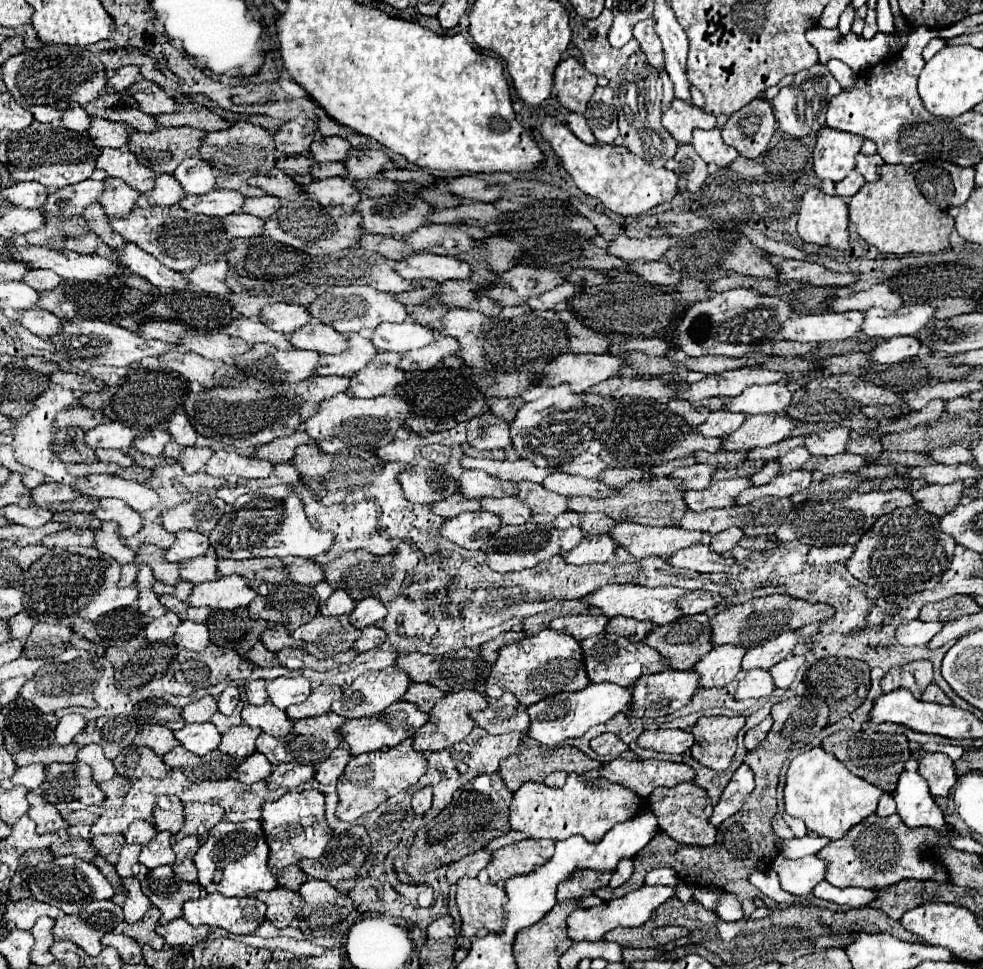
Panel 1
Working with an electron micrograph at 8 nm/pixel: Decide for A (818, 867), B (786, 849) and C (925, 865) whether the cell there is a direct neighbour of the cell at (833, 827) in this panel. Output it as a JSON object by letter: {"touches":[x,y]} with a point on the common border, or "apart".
{"A":"apart","B":{"touches":[820,834]},"C":{"touches":[853,826]}}

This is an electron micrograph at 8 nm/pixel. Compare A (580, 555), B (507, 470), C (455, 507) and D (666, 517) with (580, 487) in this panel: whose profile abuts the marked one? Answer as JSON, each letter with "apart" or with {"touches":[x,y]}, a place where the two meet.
{"A":"apart","B":{"touches":[546,476]},"C":"apart","D":{"touches":[593,498]}}

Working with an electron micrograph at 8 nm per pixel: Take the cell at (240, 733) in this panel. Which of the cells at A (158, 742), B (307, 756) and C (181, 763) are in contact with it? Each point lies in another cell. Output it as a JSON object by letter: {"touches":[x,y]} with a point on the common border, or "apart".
{"A":"apart","B":{"touches":[255,740]},"C":{"touches":[228,754]}}

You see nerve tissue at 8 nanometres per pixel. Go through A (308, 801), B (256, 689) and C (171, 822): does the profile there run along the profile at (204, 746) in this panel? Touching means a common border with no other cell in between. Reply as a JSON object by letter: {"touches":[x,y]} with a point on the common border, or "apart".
{"A":"apart","B":"apart","C":"apart"}

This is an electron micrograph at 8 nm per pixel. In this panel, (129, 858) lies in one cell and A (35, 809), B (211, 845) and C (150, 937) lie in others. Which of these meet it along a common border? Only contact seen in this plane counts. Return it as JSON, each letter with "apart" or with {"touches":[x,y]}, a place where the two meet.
{"A":"apart","B":"apart","C":"apart"}

